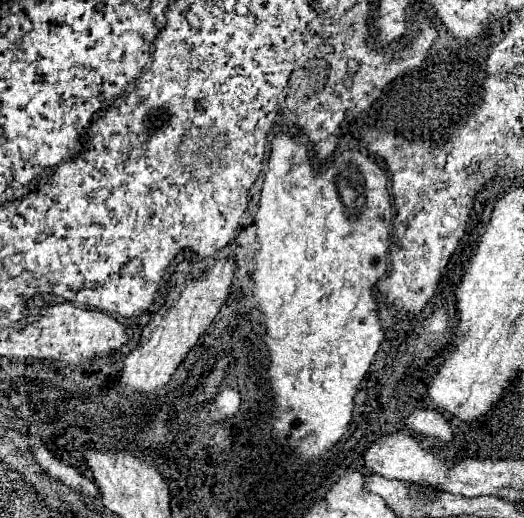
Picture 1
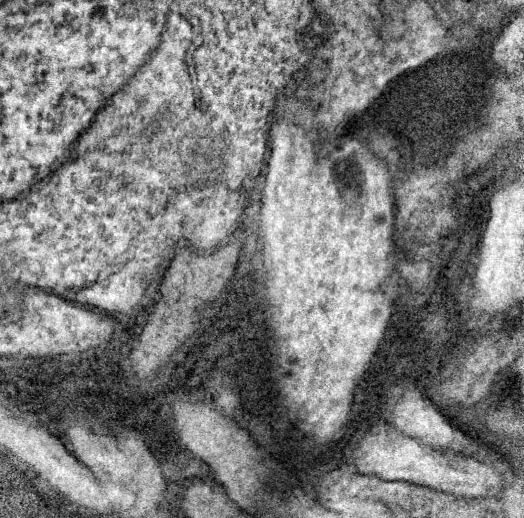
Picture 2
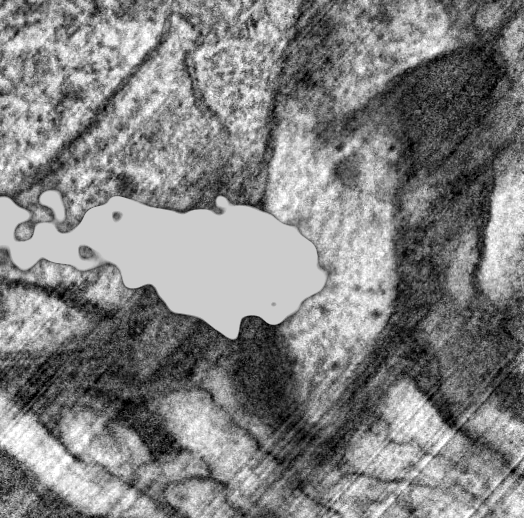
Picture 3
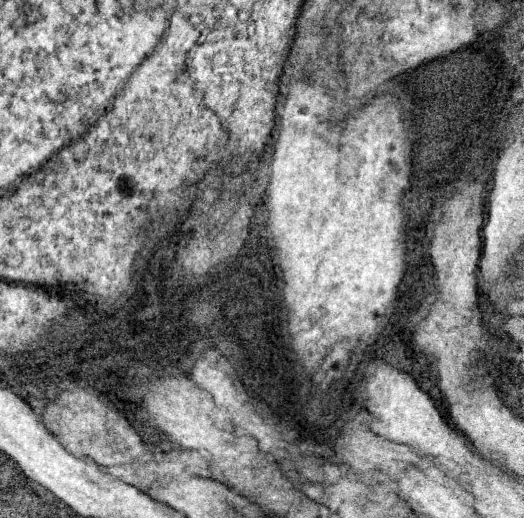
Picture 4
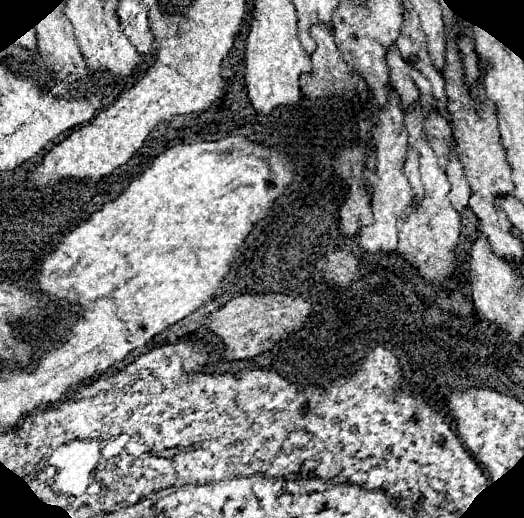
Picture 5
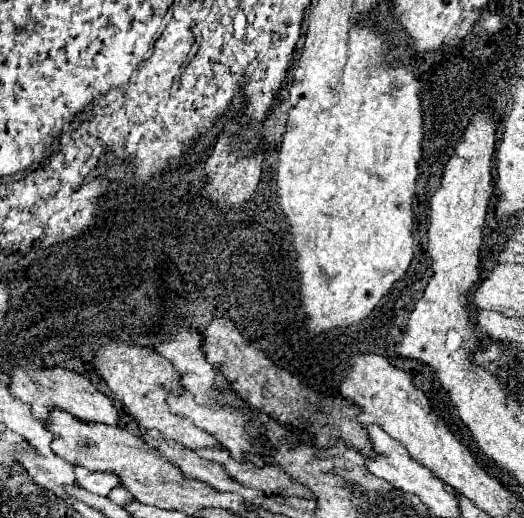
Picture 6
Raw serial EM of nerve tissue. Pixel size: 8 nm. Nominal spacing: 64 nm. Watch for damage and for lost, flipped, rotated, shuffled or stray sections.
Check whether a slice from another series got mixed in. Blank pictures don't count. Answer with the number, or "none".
none

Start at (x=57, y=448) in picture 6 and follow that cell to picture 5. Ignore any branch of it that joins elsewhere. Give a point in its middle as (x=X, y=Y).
(x=488, y=172)

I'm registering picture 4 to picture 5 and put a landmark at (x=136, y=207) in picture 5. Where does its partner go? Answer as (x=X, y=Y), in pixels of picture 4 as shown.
(x=387, y=204)

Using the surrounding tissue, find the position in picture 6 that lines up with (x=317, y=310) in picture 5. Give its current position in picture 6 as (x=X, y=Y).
(x=187, y=263)

